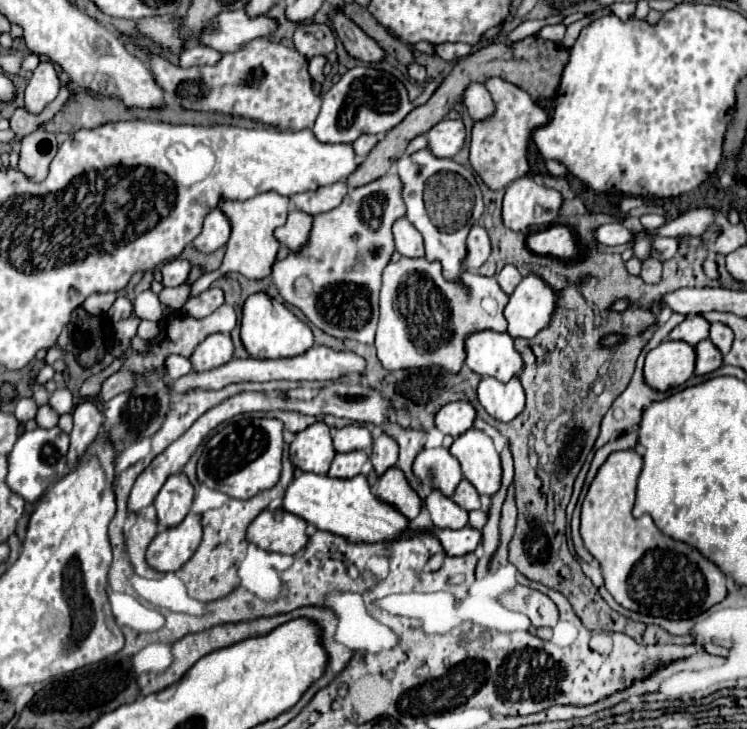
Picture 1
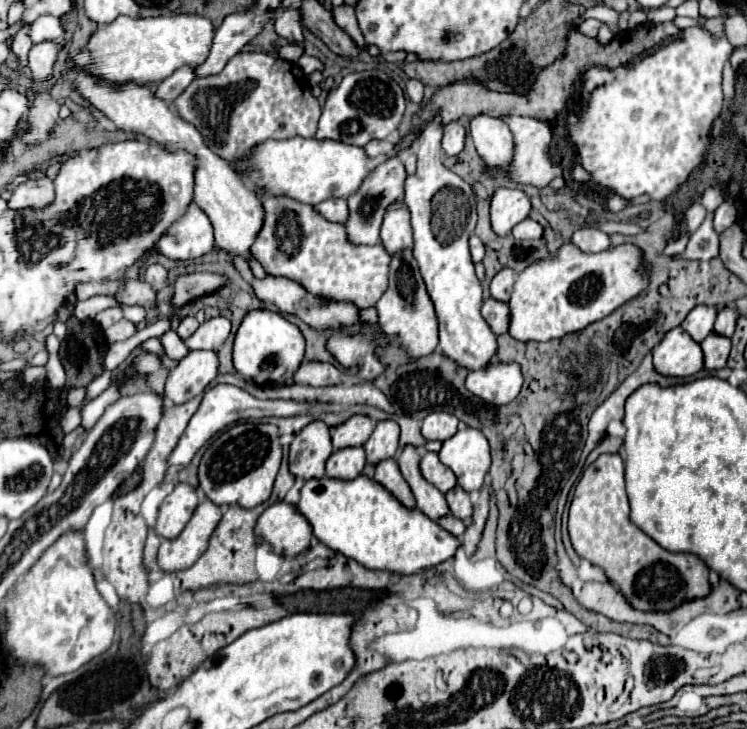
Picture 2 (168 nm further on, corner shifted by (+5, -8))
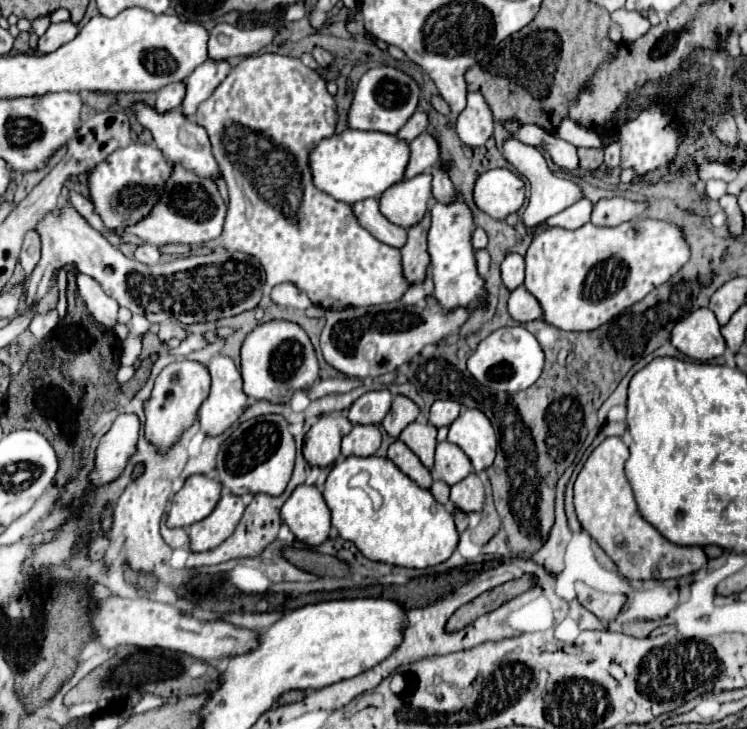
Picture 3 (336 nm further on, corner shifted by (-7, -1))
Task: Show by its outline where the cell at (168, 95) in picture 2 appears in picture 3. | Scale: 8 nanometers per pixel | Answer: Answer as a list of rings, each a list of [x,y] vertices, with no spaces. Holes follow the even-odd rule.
[[[184,83],[166,85],[164,89],[158,91],[154,109],[160,111],[160,113],[168,113],[168,111],[172,111],[172,109],[178,109],[180,103],[182,103],[182,99],[184,99]]]

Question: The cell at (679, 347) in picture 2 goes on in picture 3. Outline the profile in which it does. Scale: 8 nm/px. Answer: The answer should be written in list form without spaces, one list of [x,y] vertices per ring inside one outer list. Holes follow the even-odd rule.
[[[706,307],[692,311],[686,319],[674,325],[670,343],[694,361],[710,361],[722,357],[726,341],[714,313]]]

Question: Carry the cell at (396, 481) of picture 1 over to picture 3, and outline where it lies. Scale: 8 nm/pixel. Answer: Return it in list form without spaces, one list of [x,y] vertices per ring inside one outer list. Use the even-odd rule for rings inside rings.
[[[394,441],[390,447],[388,447],[388,459],[392,459],[410,479],[414,479],[420,487],[424,489],[430,489],[432,485],[432,475],[430,471],[420,463],[418,455],[412,453],[404,443]]]

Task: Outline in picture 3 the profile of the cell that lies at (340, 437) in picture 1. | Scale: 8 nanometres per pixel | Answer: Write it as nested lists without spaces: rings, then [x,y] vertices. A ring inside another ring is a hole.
[[[388,389],[380,391],[368,391],[360,399],[356,399],[348,411],[348,419],[356,423],[372,423],[378,425],[386,413],[390,411],[392,403],[392,393]]]

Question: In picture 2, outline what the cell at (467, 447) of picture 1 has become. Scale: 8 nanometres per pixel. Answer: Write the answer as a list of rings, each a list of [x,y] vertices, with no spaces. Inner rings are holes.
[[[460,428],[452,438],[442,442],[438,456],[466,492],[484,486],[484,476],[490,468],[490,446],[480,430]]]

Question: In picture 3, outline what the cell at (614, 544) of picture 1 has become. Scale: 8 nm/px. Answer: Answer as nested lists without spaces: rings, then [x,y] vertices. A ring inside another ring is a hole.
[[[606,437],[588,455],[574,483],[574,507],[580,525],[628,579],[678,579],[704,567],[708,559],[700,547],[674,545],[642,519],[624,473],[626,459],[628,447],[620,437]]]

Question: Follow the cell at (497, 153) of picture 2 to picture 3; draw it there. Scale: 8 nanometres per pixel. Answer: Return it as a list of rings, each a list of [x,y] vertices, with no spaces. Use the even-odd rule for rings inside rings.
[[[512,137],[512,139],[508,139],[508,141],[504,143],[504,151],[502,151],[502,153],[504,153],[504,157],[508,159],[508,163],[510,163],[520,175],[524,175],[524,177],[530,181],[528,207],[526,207],[526,211],[524,211],[522,217],[520,217],[520,221],[522,221],[526,227],[534,227],[534,225],[538,225],[538,223],[544,223],[548,217],[564,211],[566,207],[574,205],[576,201],[580,201],[580,199],[584,197],[582,187],[580,187],[578,183],[574,183],[574,181],[570,181],[570,179],[560,179],[560,177],[556,177],[556,175],[548,169],[546,159],[542,157],[542,153],[540,153],[536,147],[524,145],[524,143],[520,143],[518,139]]]

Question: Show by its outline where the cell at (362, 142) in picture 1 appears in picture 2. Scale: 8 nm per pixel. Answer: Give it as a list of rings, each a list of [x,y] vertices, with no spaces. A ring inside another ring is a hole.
[[[372,140],[368,142],[368,146],[364,146],[364,152],[368,154],[368,158],[376,158],[376,160],[382,160],[386,156],[390,156],[392,152],[396,150],[396,144],[388,142],[388,140]]]

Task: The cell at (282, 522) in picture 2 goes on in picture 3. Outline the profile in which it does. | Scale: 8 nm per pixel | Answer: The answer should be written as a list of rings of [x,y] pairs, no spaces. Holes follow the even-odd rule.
[[[298,485],[282,507],[282,521],[304,545],[318,547],[330,533],[330,509],[314,485]]]

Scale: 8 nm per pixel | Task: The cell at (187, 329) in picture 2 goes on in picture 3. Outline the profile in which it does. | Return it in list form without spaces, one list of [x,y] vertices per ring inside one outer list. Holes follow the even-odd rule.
[[[166,321],[166,323],[162,323],[160,329],[158,329],[158,337],[160,337],[162,341],[168,341],[168,339],[172,339],[172,337],[186,339],[186,331],[184,331],[178,323],[174,323],[174,321]]]

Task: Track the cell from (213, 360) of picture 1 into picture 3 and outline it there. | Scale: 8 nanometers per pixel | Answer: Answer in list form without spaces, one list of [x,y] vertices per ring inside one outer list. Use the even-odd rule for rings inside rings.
[[[176,361],[170,363],[160,371],[160,375],[154,381],[150,397],[144,401],[144,437],[148,443],[158,447],[160,451],[168,451],[174,447],[182,433],[192,427],[192,423],[198,419],[198,409],[208,397],[210,391],[210,375],[206,365],[196,361]]]

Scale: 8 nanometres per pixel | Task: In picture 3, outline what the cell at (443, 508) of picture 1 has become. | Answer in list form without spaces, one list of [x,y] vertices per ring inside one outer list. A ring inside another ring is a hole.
[[[412,421],[398,437],[404,441],[418,457],[420,461],[432,469],[434,465],[434,449],[436,449],[436,427],[422,421]]]

